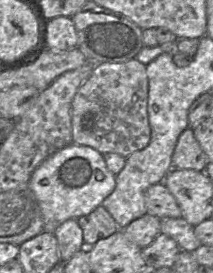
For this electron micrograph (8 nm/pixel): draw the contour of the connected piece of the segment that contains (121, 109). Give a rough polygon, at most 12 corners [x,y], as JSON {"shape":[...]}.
{"shape":[[94,64],[73,144],[124,158],[151,140],[146,65]]}

